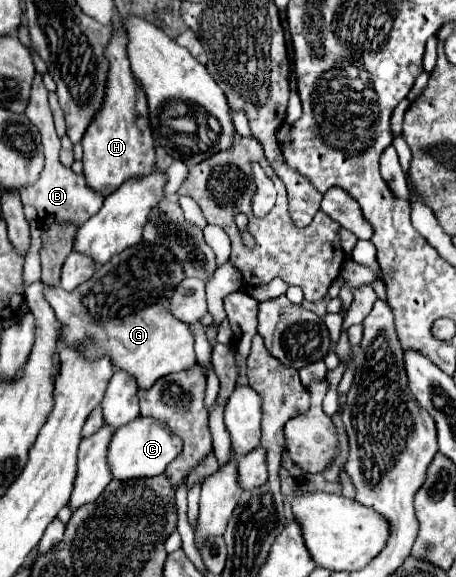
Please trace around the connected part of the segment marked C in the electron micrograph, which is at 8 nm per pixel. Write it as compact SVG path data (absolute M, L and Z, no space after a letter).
M138 416L134 422L128 422L126 426L120 426L110 442L108 450L108 462L112 468L112 476L118 480L128 478L148 478L158 476L166 470L166 466L182 452L182 438L170 434L166 426L158 426L154 418Z

